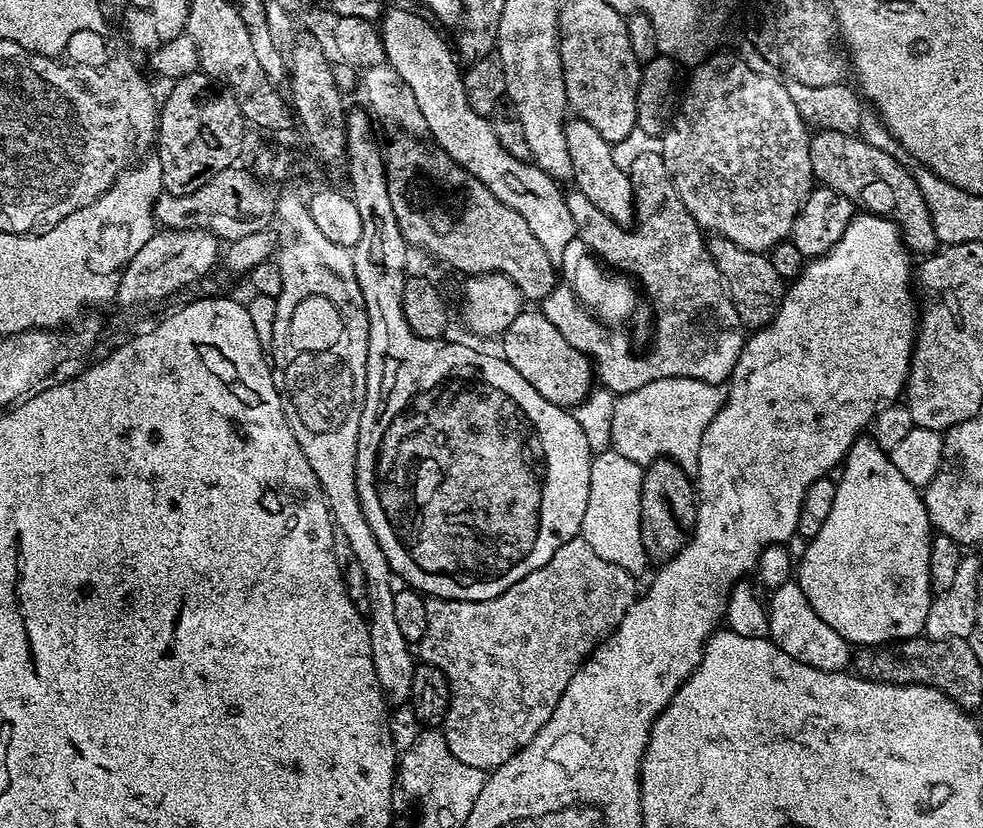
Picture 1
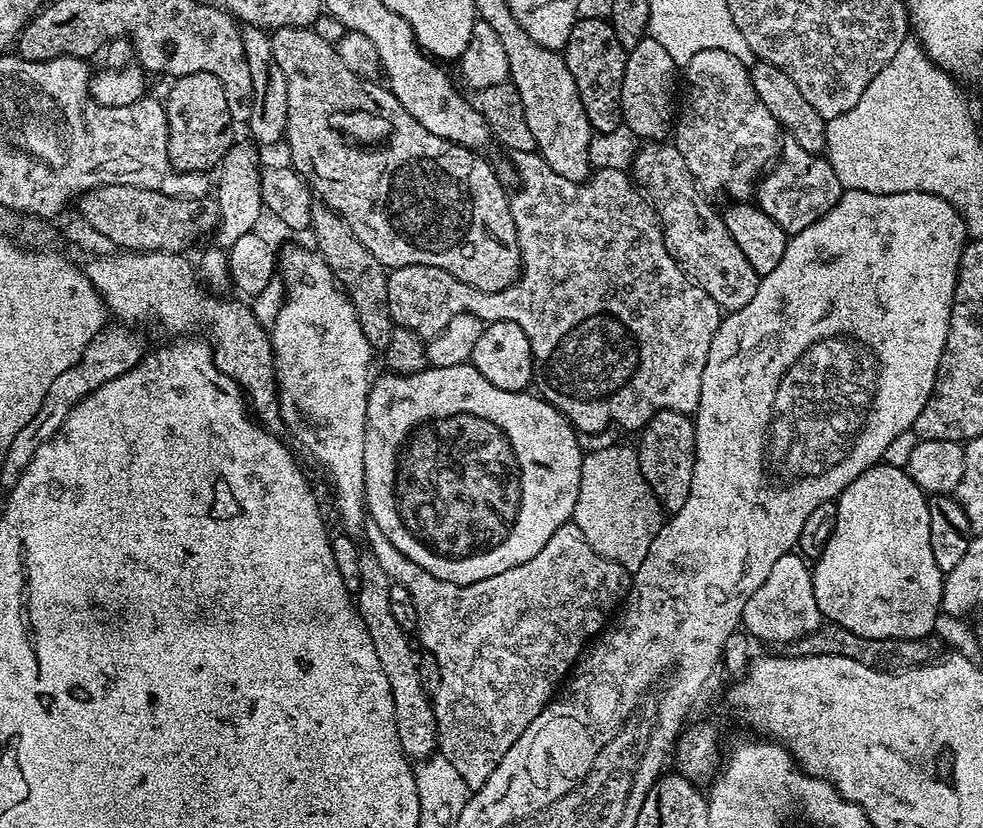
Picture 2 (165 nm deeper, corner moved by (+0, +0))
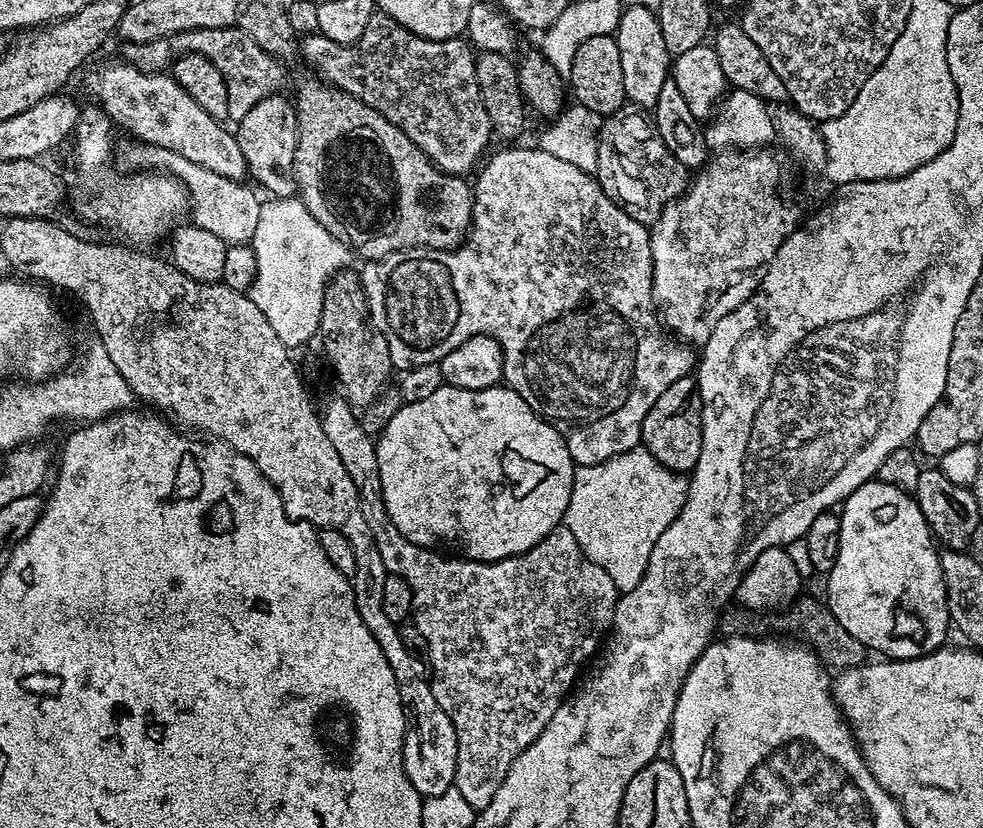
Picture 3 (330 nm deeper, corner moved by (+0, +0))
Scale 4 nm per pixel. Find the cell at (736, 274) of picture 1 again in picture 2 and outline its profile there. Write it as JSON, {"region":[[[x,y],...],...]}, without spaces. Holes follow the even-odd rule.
{"region":[[[644,142],[637,147],[635,156],[630,165],[630,175],[637,185],[648,197],[649,204],[656,210],[656,217],[660,219],[660,224],[664,228],[664,241],[668,243],[670,254],[676,257],[680,267],[684,269],[687,276],[691,276],[710,298],[722,310],[737,312],[754,294],[760,285],[760,275],[750,266],[741,247],[734,242],[733,235],[726,228],[719,211],[712,209],[713,201],[705,193],[700,191],[696,184],[694,174],[686,166],[682,154],[677,150],[675,143],[672,142]]]}

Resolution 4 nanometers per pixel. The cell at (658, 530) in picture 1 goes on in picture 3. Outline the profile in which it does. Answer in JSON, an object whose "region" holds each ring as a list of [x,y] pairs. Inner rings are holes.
{"region":[[[695,375],[678,378],[674,386],[669,386],[662,398],[650,406],[650,414],[646,414],[640,425],[640,444],[647,452],[654,454],[654,458],[672,472],[691,473],[698,462],[698,454],[702,454],[702,398]]]}

